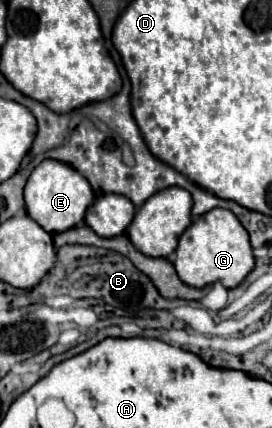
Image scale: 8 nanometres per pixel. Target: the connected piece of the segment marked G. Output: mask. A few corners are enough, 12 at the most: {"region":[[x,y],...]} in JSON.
{"region":[[212,209],[180,237],[182,283],[238,287],[254,269],[242,223]]}

